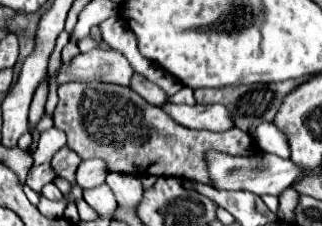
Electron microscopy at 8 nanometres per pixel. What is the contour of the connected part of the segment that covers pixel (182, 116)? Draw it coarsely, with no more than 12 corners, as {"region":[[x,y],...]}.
{"region":[[163,107],[189,129],[229,131],[235,127],[227,107]]}

